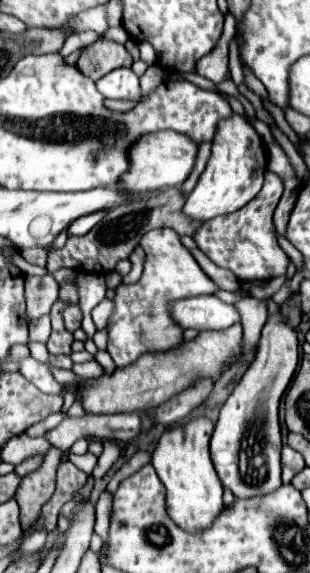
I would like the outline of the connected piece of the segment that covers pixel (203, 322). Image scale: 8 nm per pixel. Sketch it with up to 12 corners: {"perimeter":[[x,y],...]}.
{"perimeter":[[216,296],[178,300],[182,328],[222,330],[240,322],[232,304]]}

